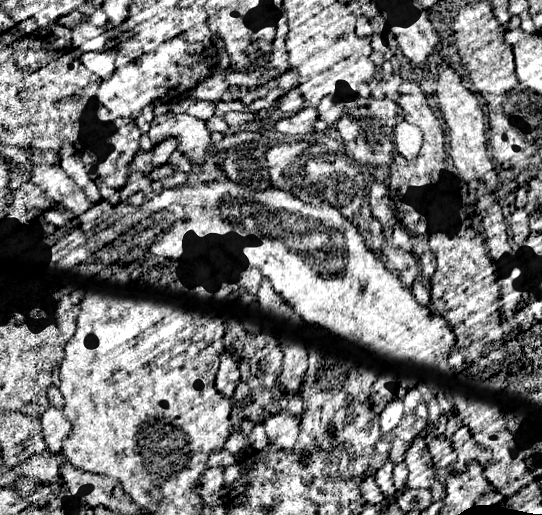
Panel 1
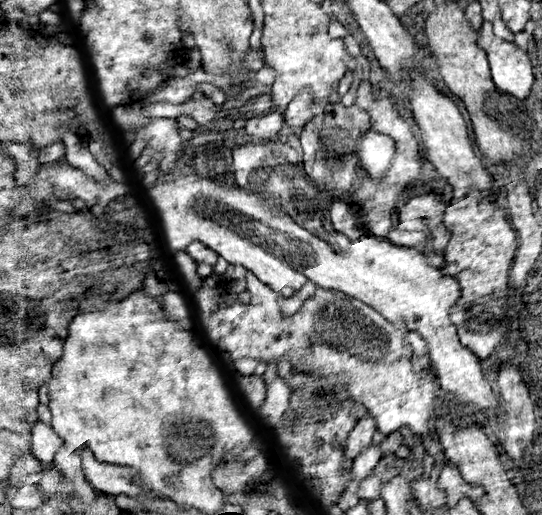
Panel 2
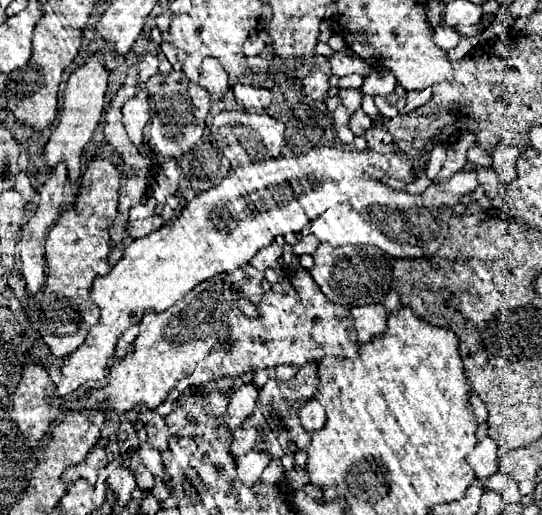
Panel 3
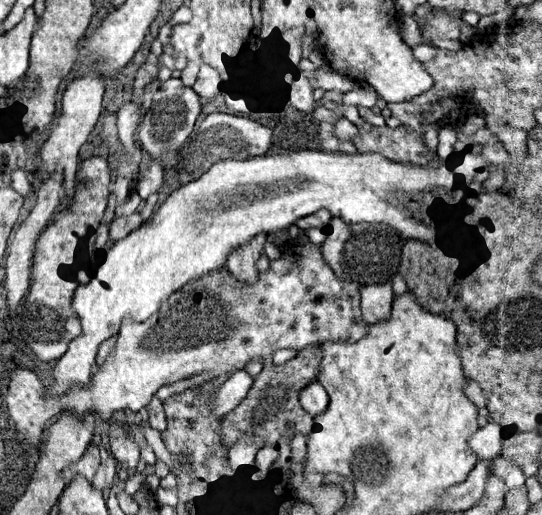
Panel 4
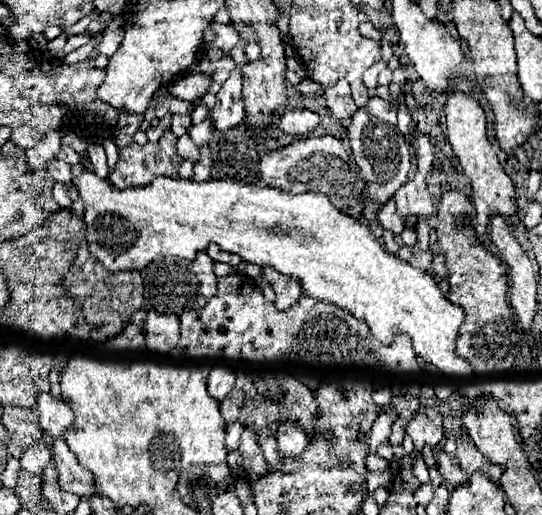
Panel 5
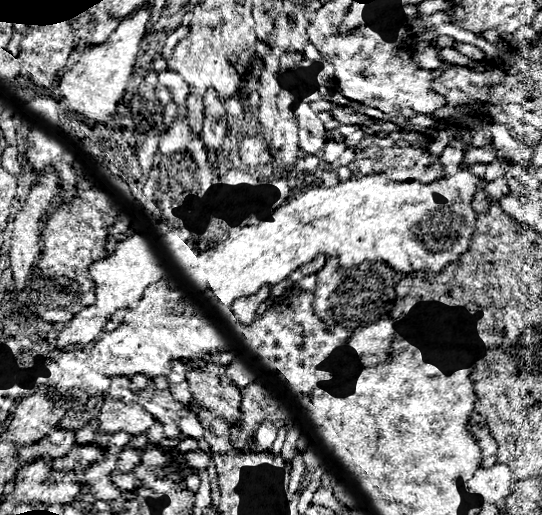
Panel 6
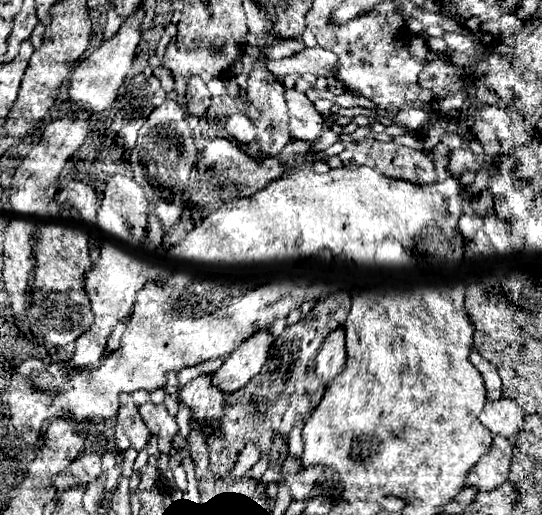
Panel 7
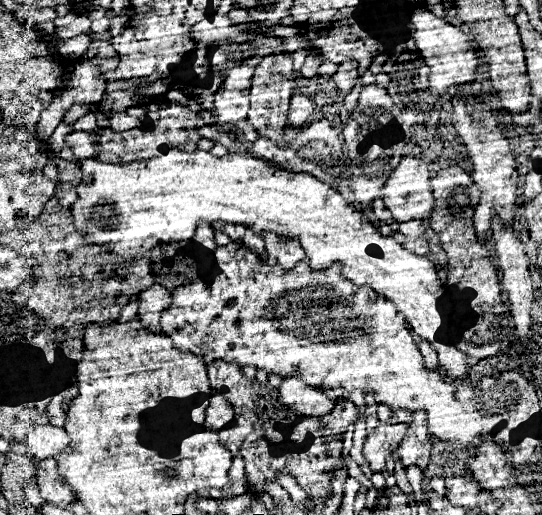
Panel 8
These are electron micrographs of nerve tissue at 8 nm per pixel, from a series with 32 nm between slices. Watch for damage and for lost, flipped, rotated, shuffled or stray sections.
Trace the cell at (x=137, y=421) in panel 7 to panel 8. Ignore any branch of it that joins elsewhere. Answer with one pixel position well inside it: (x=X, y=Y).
(x=415, y=448)

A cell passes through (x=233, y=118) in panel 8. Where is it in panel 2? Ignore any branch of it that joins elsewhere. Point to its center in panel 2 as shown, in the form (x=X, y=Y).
(x=205, y=116)

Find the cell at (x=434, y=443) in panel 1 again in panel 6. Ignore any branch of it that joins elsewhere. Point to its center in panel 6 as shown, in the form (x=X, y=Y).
(x=83, y=455)

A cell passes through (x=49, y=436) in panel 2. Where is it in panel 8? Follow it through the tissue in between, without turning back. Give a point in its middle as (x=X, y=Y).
(x=44, y=442)

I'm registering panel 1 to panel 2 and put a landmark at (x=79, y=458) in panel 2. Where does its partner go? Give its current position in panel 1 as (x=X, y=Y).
(x=56, y=464)

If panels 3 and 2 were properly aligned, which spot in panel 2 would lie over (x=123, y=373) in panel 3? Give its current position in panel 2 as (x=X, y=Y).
(x=421, y=386)

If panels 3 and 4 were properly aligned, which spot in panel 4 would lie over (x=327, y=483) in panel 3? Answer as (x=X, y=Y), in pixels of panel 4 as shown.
(x=329, y=465)

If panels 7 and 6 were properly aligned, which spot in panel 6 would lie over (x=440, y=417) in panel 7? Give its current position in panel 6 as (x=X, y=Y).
(x=425, y=480)

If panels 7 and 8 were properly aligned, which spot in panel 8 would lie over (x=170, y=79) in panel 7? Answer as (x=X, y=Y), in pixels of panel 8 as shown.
(x=372, y=62)

